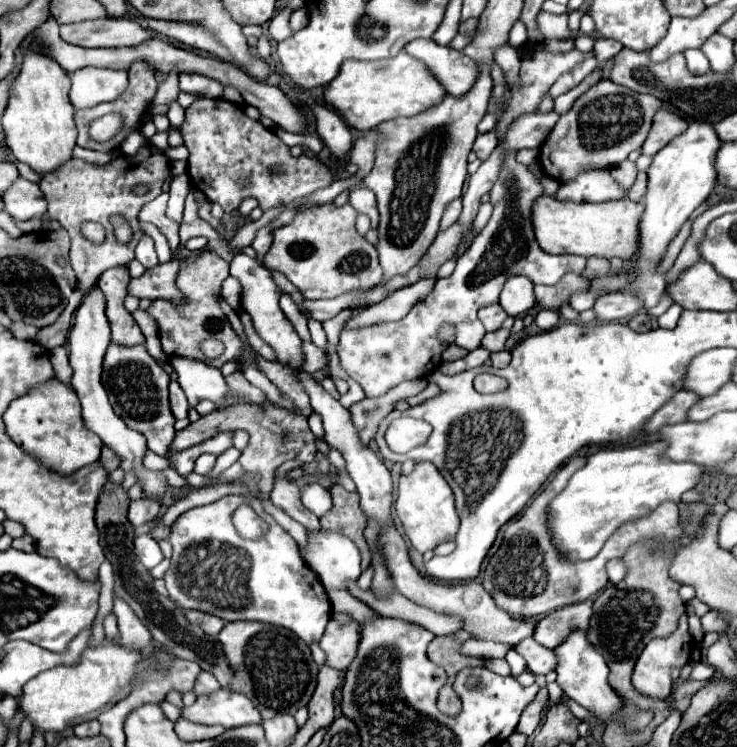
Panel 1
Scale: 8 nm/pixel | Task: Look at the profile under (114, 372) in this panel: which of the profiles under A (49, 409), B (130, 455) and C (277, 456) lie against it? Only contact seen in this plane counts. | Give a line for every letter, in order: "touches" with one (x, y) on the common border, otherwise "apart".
A: apart
B: touches (111, 404)
C: touches (171, 442)

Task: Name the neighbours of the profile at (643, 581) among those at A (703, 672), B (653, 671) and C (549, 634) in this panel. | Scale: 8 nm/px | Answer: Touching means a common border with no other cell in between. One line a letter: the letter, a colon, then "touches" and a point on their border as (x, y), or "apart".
A: touches (697, 680)
B: touches (640, 655)
C: touches (591, 614)

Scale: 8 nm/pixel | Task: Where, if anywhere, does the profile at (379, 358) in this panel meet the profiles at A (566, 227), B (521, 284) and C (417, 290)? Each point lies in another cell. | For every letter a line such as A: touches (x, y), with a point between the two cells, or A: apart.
A: touches (537, 240)
B: touches (511, 276)
C: touches (395, 320)

